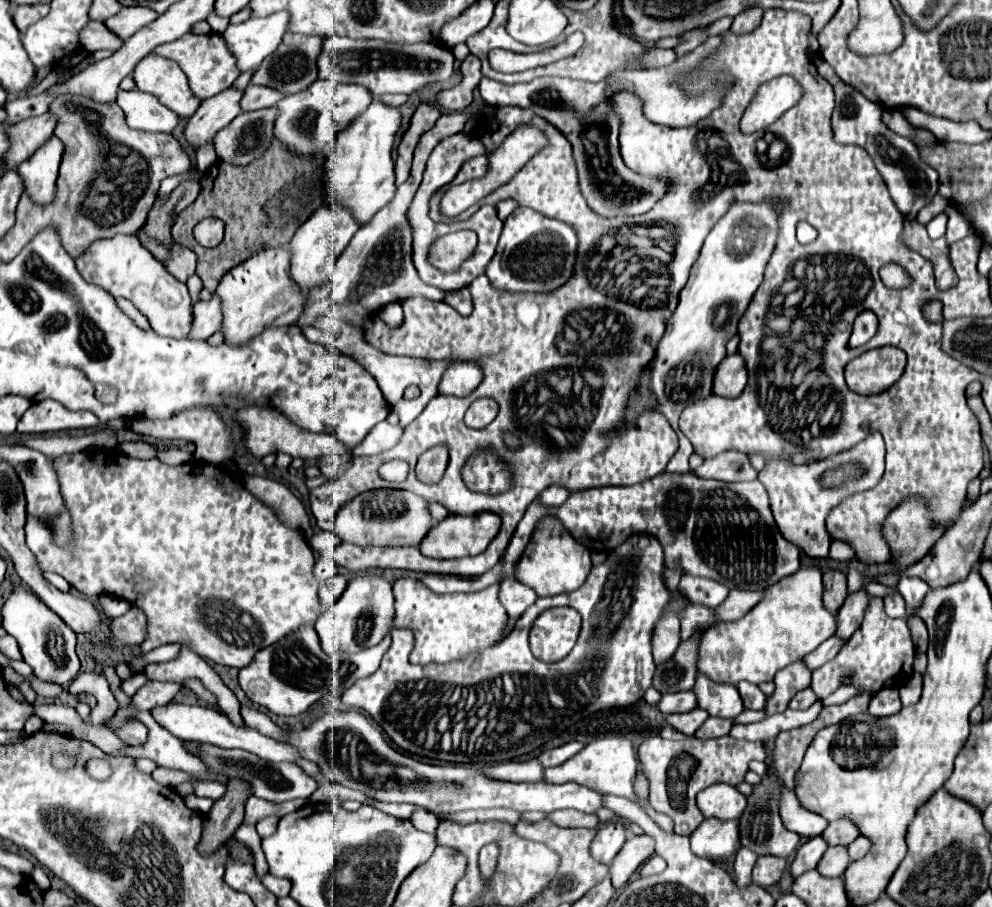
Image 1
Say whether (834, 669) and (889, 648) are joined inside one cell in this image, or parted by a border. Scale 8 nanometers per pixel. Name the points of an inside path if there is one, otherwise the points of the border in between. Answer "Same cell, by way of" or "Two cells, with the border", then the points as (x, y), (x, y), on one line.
Same cell, by way of (877, 650)

